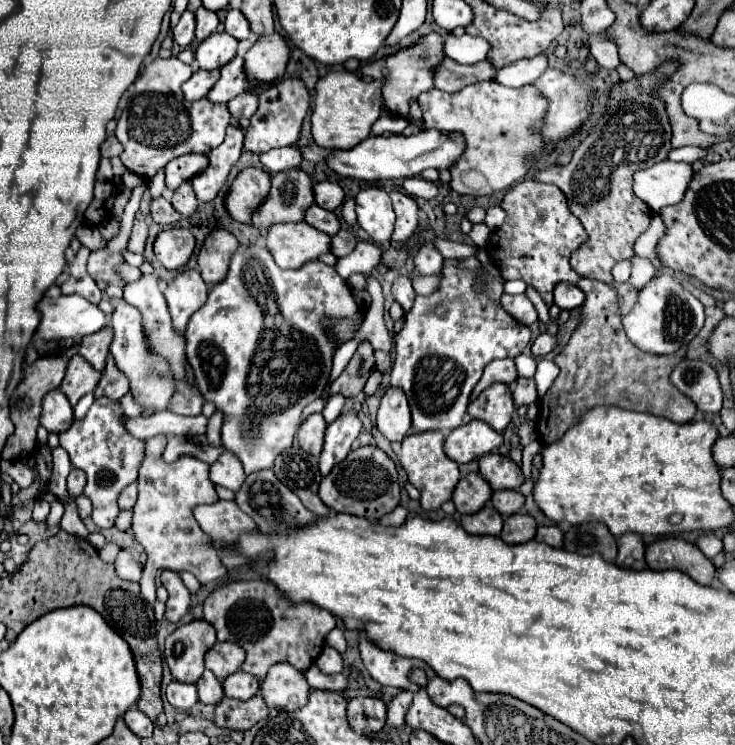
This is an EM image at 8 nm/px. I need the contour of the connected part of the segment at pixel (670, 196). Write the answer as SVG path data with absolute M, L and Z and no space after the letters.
M665 159L649 167L647 171L637 171L633 191L653 211L659 211L661 207L679 203L691 179L691 163L677 163Z

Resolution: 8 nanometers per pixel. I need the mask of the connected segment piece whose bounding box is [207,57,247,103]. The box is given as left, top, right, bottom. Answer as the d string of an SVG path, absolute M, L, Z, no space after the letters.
M235 57L229 65L221 67L221 79L207 93L207 99L211 103L227 103L245 89L247 89L247 77L243 73L243 59Z

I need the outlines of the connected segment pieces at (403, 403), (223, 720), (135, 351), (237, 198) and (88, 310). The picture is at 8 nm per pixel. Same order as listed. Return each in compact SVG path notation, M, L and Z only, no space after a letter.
M389 387L381 397L377 411L377 429L389 441L403 441L411 429L411 413L405 393L399 387Z
M257 693L247 701L239 701L239 699L229 699L225 697L217 707L215 707L215 719L213 723L219 727L227 727L227 729L251 729L255 723L259 723L261 719L265 719L269 713L263 697Z
M111 299L115 305L115 313L111 317L111 327L115 331L115 339L111 343L111 355L119 367L121 373L127 375L131 383L131 395L139 395L151 411L167 411L167 403L171 401L171 379L163 379L163 371L167 371L167 363L163 359L155 359L155 353L151 347L147 347L147 335L143 331L143 319L135 307L131 307L125 299Z
M243 169L231 183L225 207L229 217L239 223L251 223L253 211L267 199L271 177L263 169Z
M61 295L57 299L45 297L39 303L43 313L41 325L37 329L43 339L81 339L95 331L101 331L109 317L91 301L79 295Z

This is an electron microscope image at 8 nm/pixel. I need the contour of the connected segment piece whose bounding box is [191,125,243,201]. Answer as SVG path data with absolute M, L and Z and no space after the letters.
M227 127L225 141L215 147L209 157L209 167L191 179L195 195L199 201L213 201L223 183L229 177L231 167L237 163L243 147L243 131L239 127Z

